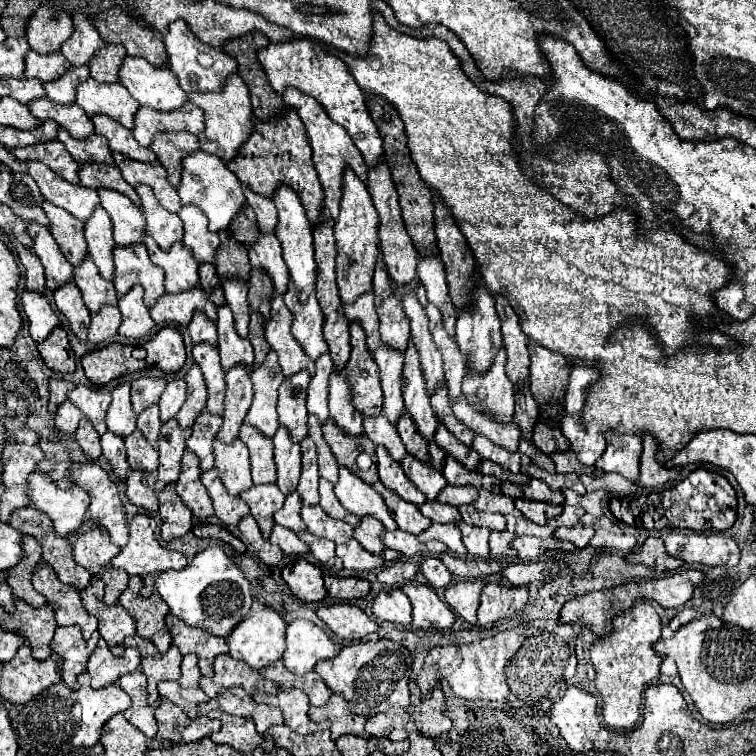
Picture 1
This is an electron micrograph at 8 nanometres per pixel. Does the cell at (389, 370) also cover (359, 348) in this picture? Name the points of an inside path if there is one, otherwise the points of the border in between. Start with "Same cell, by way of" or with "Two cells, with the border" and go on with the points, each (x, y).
Two cells, with the border (373, 354), (374, 361), (376, 361), (377, 366), (380, 370), (380, 379), (383, 391), (382, 412)

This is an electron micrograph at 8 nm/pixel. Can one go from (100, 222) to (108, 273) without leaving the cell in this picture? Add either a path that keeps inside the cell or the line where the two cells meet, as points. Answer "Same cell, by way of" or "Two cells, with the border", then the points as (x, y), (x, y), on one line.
Same cell, by way of (105, 248)

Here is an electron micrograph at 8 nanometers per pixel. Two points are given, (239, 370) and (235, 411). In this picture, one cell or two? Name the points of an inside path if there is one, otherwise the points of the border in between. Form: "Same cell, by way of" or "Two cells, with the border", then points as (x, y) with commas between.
Same cell, by way of (231, 386)

